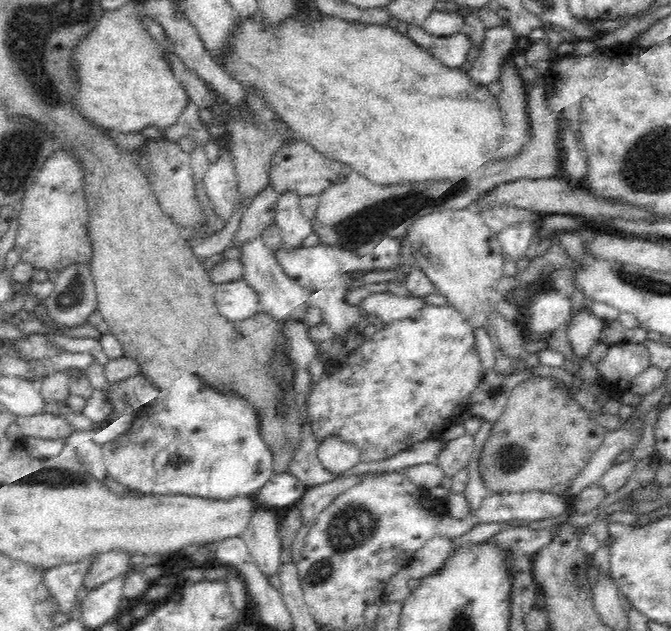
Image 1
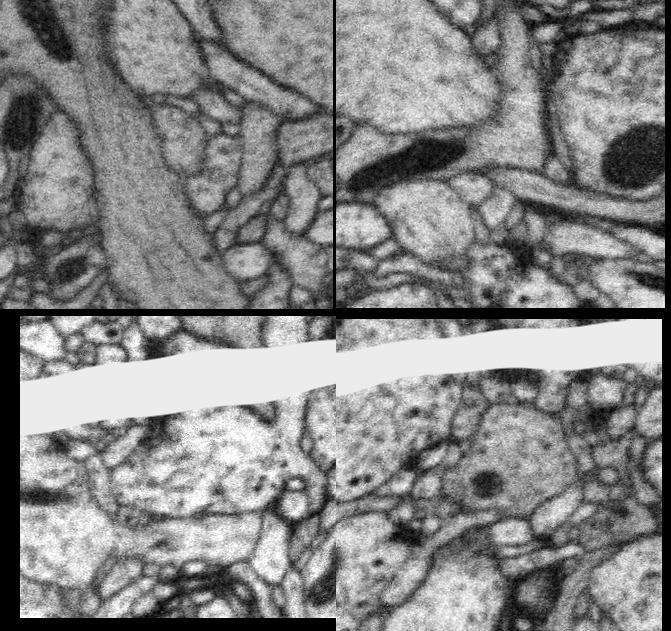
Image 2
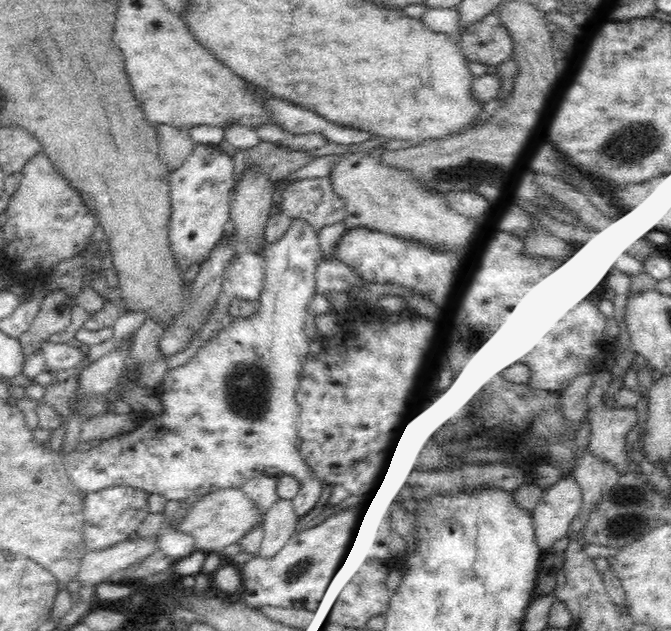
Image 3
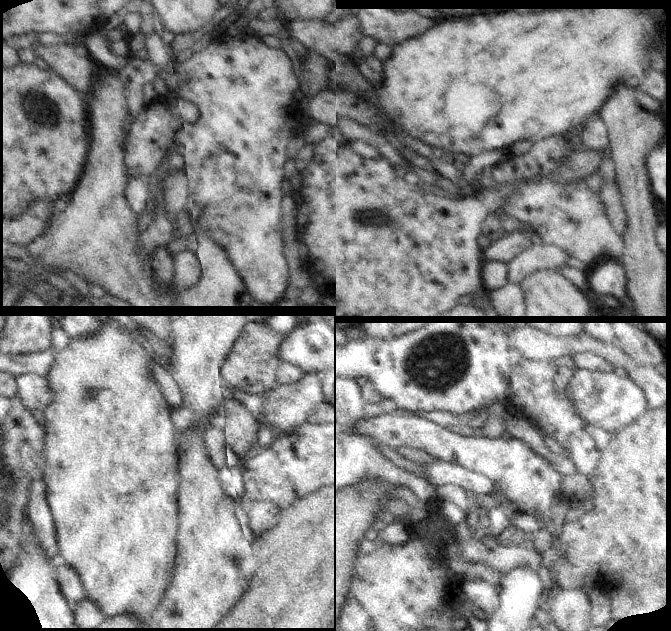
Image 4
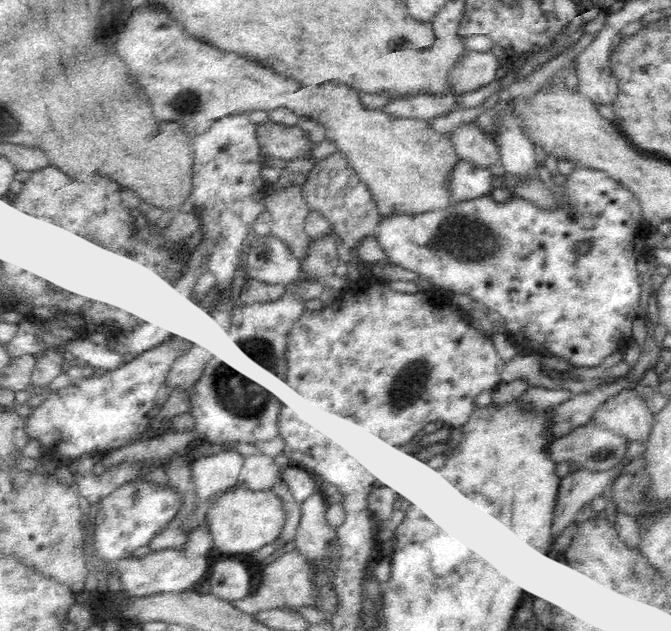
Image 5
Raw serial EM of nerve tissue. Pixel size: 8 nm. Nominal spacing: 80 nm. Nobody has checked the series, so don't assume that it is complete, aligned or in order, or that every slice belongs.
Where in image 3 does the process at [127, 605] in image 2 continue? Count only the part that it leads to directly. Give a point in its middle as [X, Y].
[98, 567]

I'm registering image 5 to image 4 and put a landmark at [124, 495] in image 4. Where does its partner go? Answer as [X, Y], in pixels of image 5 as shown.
[299, 21]

